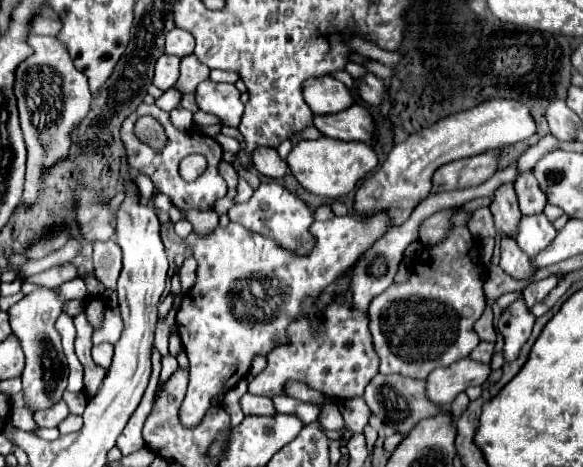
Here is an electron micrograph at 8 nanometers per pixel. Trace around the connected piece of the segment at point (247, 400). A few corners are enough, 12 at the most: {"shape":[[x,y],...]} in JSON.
{"shape":[[243,394],[245,416],[275,416],[269,398]]}

